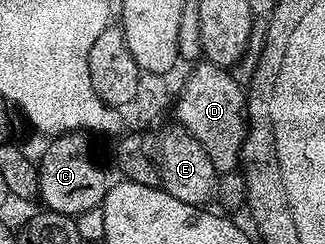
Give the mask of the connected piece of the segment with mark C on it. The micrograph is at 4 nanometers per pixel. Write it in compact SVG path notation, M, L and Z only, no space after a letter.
M84 132L75 134L62 134L51 139L52 142L44 150L44 159L39 159L38 169L40 171L40 192L39 201L44 201L43 205L47 209L59 214L71 214L73 216L82 212L90 212L97 209L103 203L105 194L108 193L109 183L104 182L104 174L100 171L100 166L92 162L92 154L88 151L89 135Z

